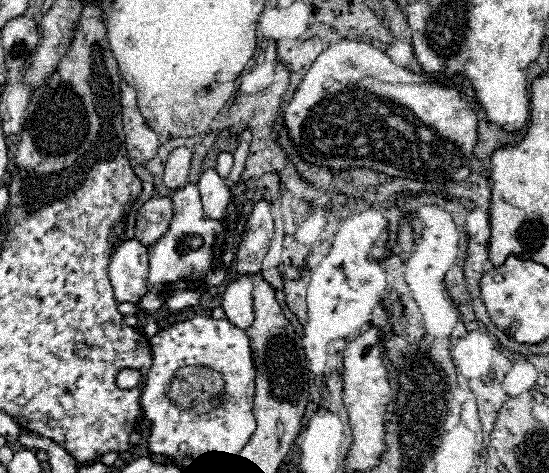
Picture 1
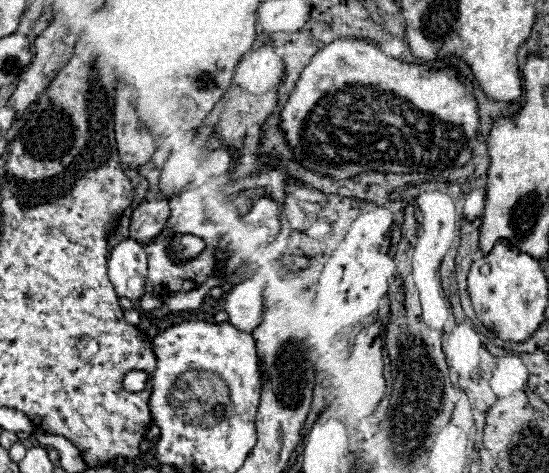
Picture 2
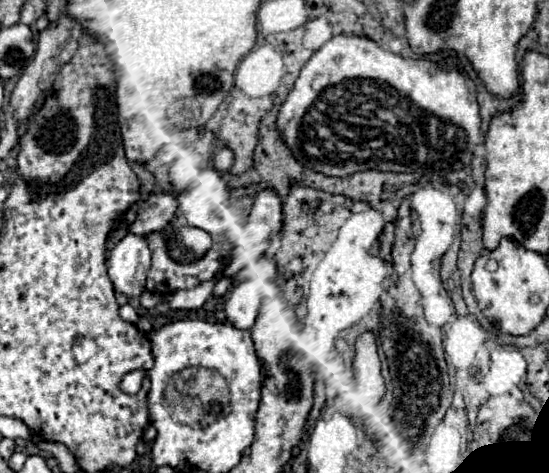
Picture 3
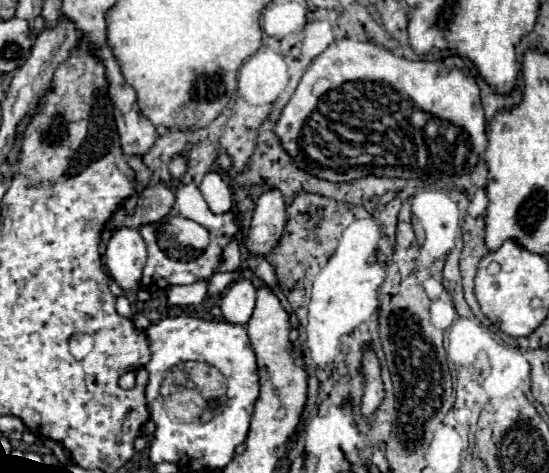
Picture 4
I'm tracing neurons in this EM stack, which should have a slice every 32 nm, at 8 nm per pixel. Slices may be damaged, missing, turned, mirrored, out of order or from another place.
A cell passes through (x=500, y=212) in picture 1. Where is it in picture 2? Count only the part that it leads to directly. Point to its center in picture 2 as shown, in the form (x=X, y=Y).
(x=527, y=149)

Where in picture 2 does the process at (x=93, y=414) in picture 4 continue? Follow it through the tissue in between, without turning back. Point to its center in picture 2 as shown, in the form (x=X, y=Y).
(x=53, y=284)

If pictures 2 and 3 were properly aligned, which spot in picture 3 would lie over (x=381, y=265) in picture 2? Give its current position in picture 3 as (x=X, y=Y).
(x=375, y=267)

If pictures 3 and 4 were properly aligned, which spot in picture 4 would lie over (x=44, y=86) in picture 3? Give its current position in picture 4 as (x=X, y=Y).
(x=41, y=82)

